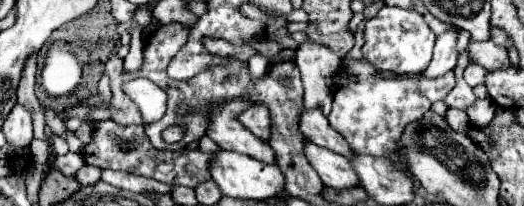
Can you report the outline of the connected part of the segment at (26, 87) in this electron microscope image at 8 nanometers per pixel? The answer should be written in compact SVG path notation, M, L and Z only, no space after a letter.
M30 55L26 59L24 69L22 69L22 77L20 77L16 95L18 95L18 103L24 105L32 113L32 119L34 119L34 135L38 139L46 139L46 135L44 135L44 125L46 125L44 123L44 111L42 111L38 99L36 99L34 85L36 85L36 55Z

